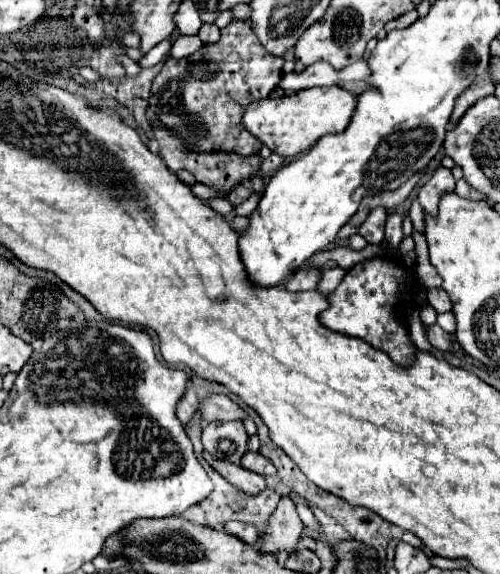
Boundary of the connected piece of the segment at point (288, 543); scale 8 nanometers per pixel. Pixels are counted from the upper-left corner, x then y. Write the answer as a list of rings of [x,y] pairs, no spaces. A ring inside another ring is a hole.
[[[281,498],[277,510],[271,514],[267,522],[265,534],[259,538],[261,554],[279,554],[279,550],[287,550],[293,554],[301,540],[303,524],[297,516],[295,504],[289,498]]]

